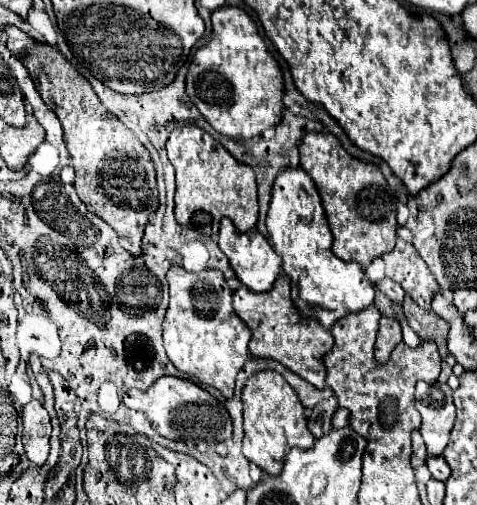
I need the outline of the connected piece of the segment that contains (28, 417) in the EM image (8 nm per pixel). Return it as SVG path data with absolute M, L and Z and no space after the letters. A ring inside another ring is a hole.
M32 399L22 407L22 441L28 459L40 467L48 457L48 439L50 439L50 417L40 401Z

